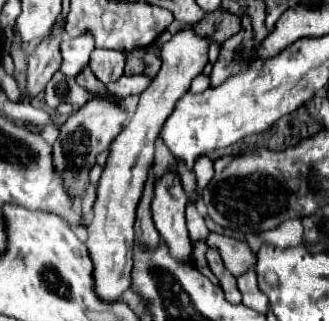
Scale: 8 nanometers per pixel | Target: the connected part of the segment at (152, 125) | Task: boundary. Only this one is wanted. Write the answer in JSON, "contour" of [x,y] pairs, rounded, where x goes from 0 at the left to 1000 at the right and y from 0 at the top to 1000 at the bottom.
{"contour":[[[562,87],[538,100],[508,137],[495,137],[489,218],[465,243],[453,280],[422,293],[422,324],[398,380],[337,449],[295,586],[283,685],[264,698],[264,723],[271,723],[264,773],[289,822],[283,860],[289,860],[295,916],[307,916],[307,928],[331,928],[331,935],[362,928],[398,891],[410,654],[429,623],[441,561],[465,523],[471,436],[477,417],[489,411],[489,380],[502,380],[502,368],[514,368],[514,343],[526,343],[526,318],[538,318],[556,293],[568,293],[581,249],[617,224],[629,199],[629,150],[635,131],[611,131],[611,118],[587,106],[587,87]]]}

